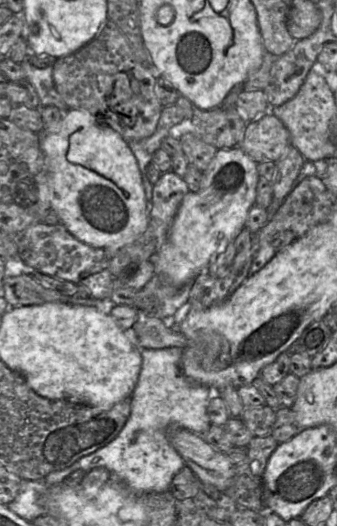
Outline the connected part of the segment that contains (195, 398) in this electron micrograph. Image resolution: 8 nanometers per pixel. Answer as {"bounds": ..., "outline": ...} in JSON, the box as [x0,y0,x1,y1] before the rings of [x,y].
{"bounds":[43,347,214,493],"outline":[[[166,347],[161,349],[140,349],[142,365],[137,385],[130,396],[131,412],[118,436],[104,447],[81,457],[71,466],[50,473],[43,480],[48,488],[62,482],[76,471],[90,471],[104,467],[111,474],[111,480],[125,485],[136,493],[166,492],[170,490],[174,476],[186,465],[181,455],[173,447],[169,439],[171,426],[179,426],[193,433],[204,435],[211,422],[207,413],[207,406],[214,390],[189,379],[182,371],[181,360],[183,348]]]}

